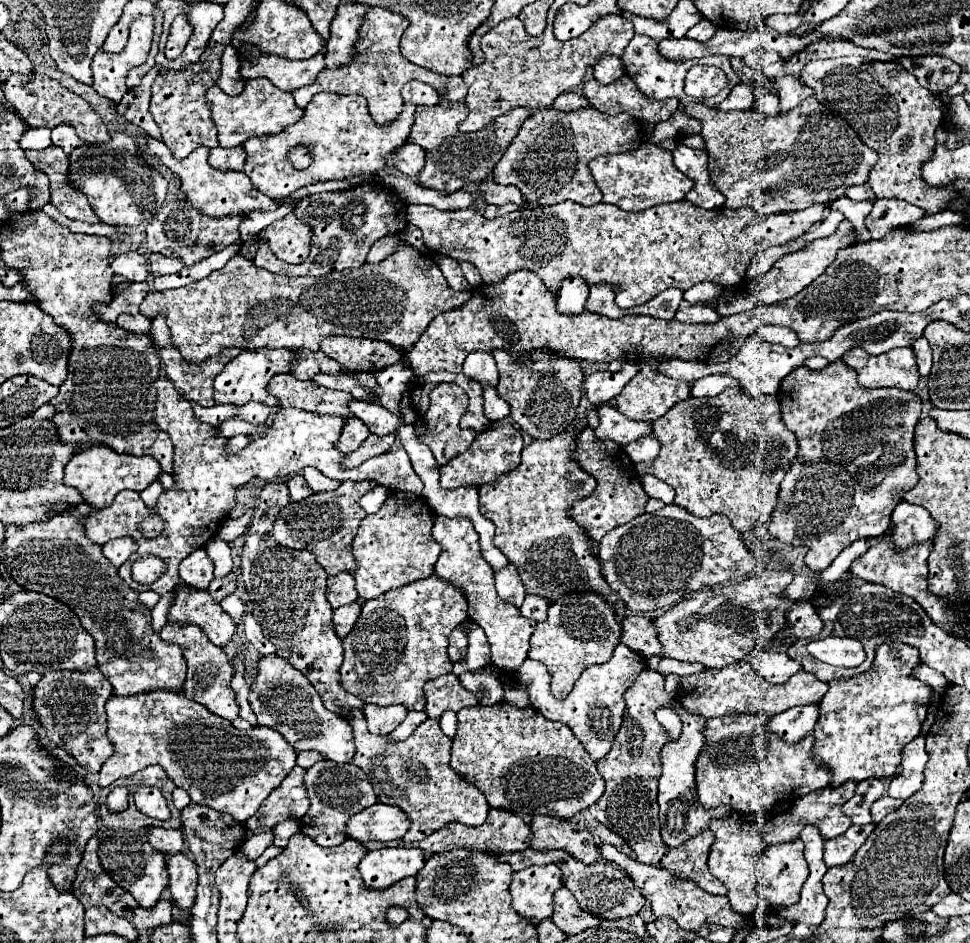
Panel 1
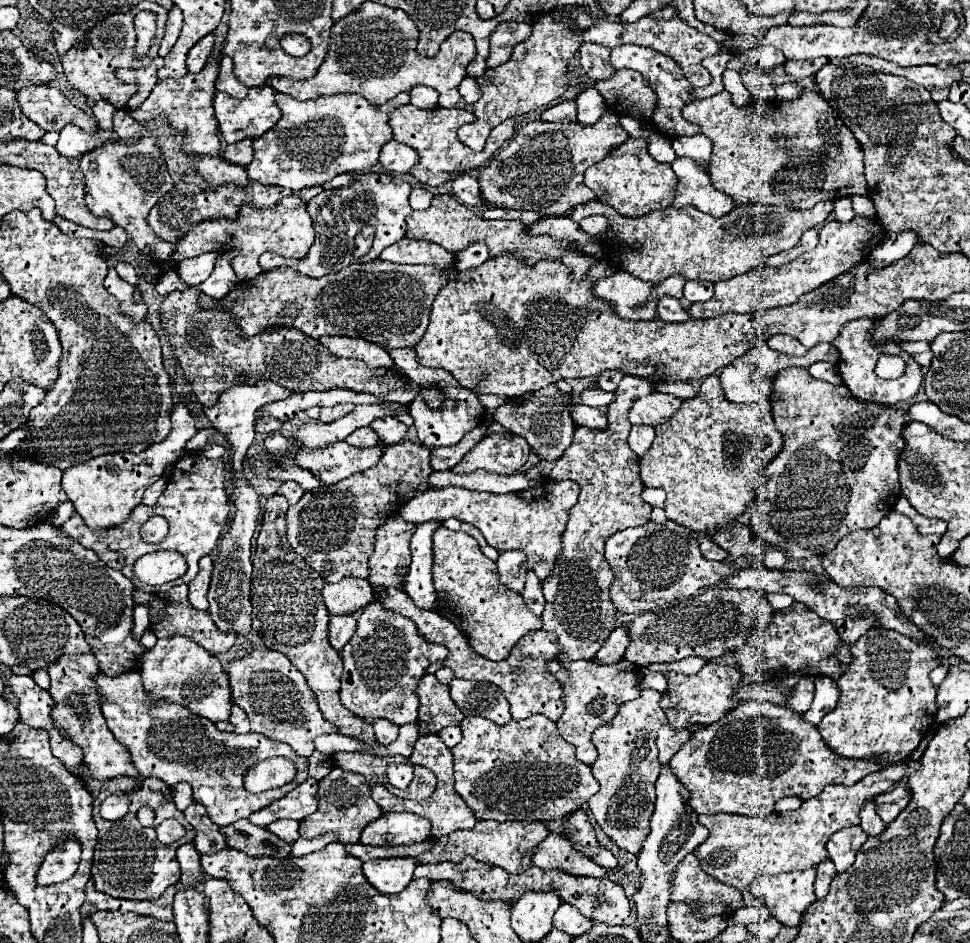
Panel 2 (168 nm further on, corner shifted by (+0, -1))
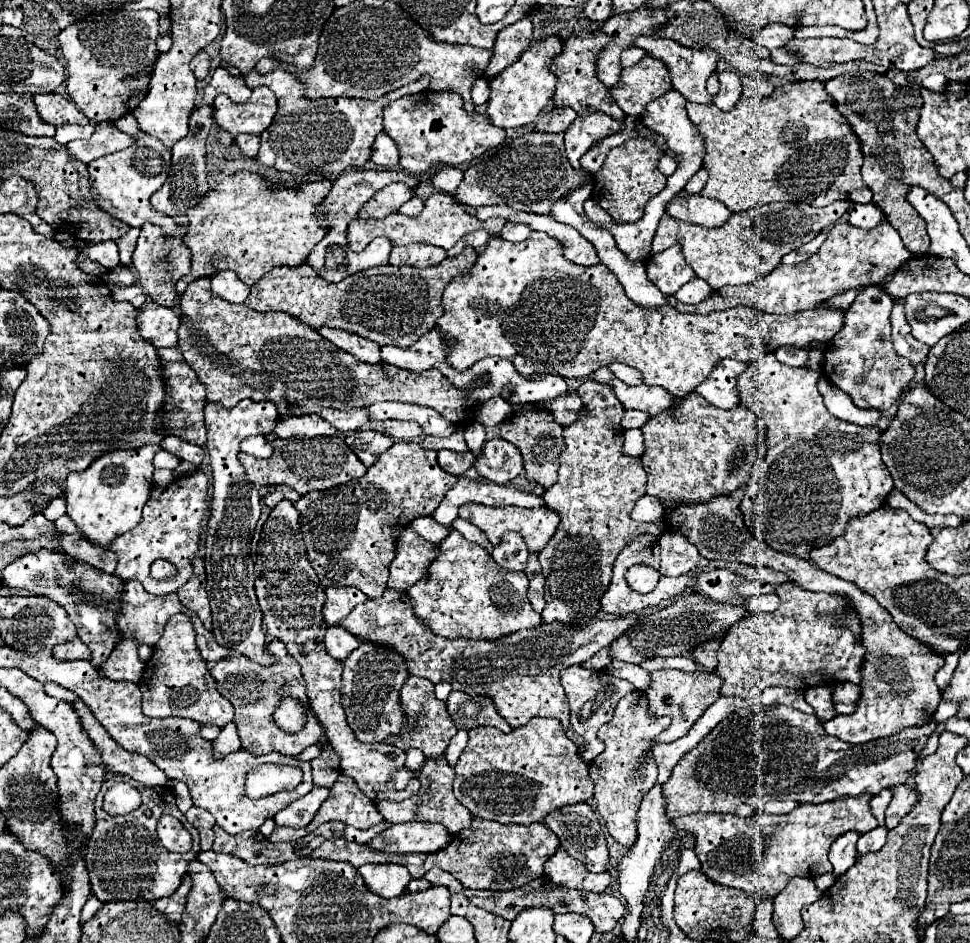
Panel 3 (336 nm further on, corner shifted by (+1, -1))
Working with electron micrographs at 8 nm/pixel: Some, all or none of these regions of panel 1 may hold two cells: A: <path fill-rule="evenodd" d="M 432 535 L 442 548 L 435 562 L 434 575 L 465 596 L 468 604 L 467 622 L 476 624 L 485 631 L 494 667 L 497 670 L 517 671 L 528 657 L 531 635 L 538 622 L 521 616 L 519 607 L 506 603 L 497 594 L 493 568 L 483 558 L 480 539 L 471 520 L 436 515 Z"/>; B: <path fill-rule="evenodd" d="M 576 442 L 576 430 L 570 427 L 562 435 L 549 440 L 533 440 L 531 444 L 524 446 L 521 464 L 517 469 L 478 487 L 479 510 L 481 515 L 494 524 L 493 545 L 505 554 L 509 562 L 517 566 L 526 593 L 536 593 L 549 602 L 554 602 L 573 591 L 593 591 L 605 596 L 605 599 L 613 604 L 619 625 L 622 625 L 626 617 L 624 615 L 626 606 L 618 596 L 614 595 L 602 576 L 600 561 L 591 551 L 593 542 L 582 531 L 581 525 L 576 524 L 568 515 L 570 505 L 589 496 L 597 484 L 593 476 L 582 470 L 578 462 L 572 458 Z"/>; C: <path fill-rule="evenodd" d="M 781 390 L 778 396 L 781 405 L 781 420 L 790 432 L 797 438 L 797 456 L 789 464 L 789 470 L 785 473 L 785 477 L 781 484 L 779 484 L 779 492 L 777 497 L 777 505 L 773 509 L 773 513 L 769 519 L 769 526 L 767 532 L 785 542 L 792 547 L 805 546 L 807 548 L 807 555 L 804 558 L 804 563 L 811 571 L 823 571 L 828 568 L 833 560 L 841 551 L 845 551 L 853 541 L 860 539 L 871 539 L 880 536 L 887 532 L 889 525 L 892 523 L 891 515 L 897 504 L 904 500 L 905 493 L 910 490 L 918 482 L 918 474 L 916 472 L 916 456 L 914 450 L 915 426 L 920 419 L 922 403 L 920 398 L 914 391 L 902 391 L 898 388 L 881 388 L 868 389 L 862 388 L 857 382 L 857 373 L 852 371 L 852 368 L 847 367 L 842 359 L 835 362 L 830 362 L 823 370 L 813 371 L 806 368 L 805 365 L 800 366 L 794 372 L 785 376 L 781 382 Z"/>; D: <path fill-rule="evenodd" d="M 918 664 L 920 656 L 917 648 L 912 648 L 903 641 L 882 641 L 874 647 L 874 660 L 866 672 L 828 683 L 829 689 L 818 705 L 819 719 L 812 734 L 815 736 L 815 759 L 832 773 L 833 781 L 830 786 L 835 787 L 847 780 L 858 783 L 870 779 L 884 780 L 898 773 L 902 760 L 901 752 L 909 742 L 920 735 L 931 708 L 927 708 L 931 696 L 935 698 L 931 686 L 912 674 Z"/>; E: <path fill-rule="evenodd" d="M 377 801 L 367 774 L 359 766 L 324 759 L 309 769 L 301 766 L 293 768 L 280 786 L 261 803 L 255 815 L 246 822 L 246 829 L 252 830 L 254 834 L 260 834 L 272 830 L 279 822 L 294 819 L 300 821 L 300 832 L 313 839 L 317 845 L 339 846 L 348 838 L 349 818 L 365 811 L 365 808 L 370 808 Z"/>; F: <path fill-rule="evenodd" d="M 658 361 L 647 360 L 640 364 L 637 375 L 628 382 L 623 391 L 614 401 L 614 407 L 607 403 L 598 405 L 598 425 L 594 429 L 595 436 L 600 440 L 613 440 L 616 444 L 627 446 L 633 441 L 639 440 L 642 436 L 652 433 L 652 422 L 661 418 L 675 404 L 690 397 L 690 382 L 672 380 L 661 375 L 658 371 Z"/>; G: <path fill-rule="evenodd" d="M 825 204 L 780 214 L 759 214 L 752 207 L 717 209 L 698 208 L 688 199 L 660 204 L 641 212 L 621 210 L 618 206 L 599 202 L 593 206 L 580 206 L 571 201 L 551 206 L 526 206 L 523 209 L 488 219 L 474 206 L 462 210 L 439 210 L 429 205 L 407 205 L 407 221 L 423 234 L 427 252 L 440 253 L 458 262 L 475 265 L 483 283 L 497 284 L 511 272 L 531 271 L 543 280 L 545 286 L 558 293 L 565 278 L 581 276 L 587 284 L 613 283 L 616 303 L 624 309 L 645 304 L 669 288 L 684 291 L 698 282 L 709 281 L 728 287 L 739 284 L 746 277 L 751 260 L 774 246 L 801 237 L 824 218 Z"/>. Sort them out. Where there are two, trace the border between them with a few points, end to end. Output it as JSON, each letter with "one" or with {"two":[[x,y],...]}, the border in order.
{"A":"one","B":"one","C":"one","D":"one","E":{"two":[[306,769],[303,782],[309,799],[309,806],[300,820]]},"F":{"two":[[615,406],[622,414],[631,419],[651,423]]},"G":"one"}

